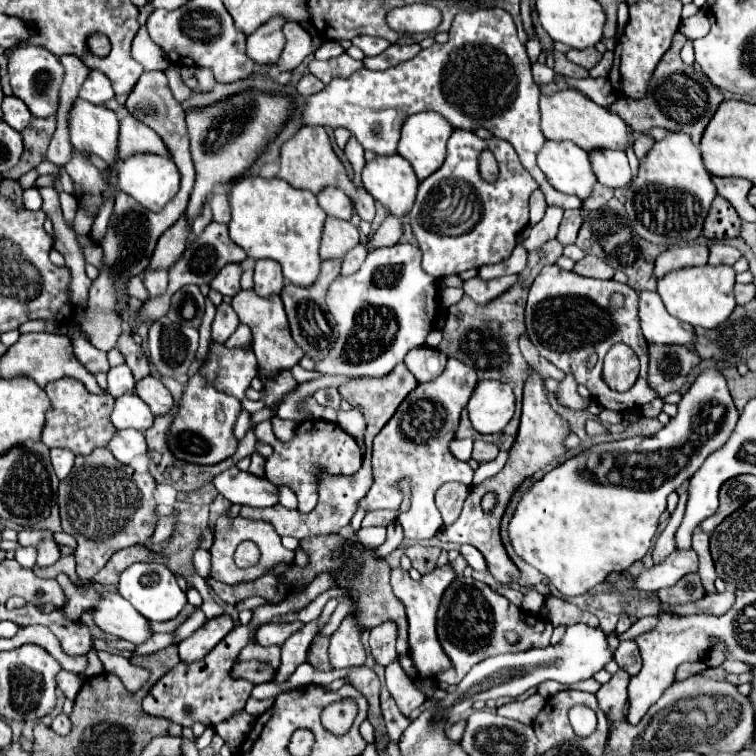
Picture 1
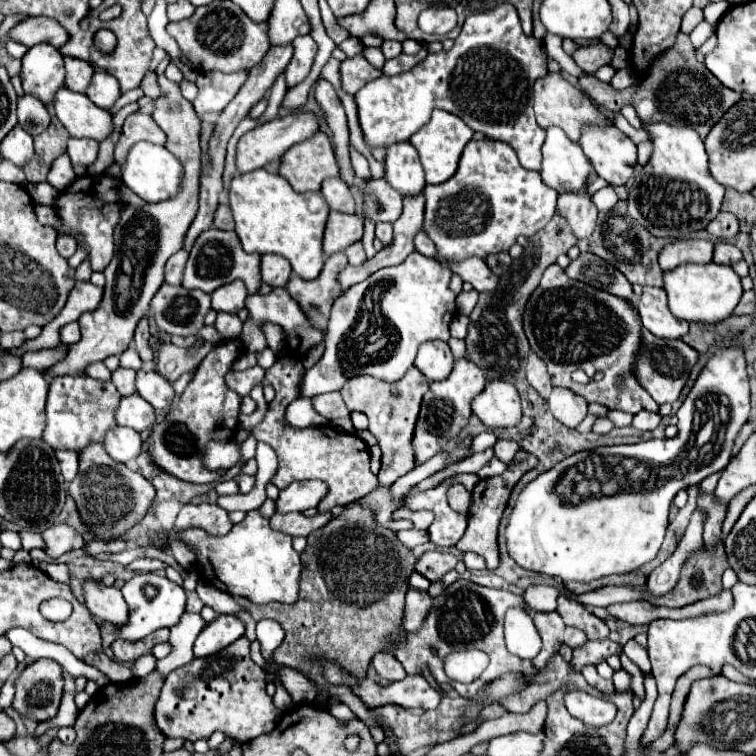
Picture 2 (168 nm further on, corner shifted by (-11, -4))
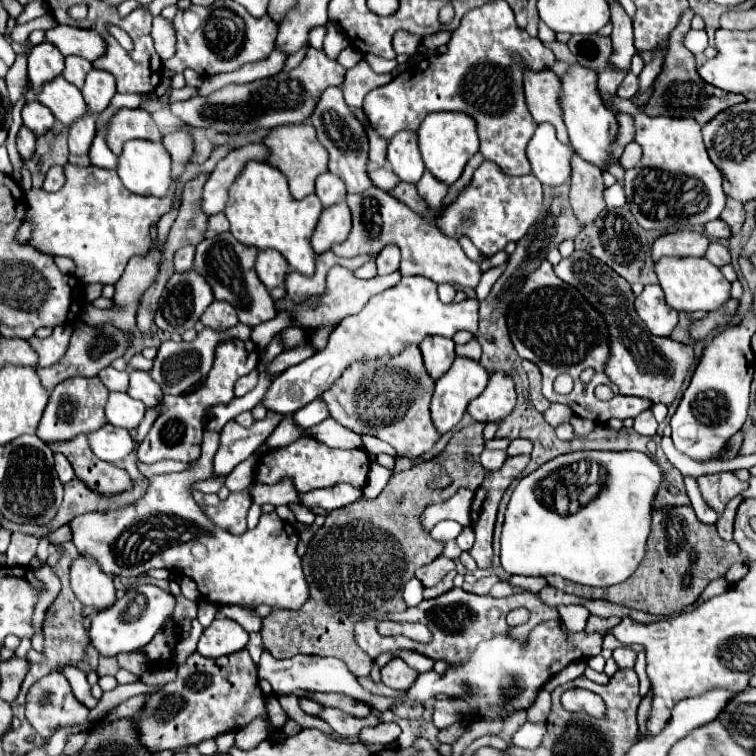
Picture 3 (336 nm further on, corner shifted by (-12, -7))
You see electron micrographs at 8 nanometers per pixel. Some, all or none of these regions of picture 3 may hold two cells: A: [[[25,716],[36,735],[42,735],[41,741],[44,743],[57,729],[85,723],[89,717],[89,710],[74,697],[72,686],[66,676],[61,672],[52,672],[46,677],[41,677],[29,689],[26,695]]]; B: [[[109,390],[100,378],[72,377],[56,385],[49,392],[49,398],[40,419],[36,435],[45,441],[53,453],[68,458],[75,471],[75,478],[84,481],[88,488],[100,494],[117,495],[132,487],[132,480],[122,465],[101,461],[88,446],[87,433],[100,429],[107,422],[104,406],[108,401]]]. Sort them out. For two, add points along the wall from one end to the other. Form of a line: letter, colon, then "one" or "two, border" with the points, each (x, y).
A: one
B: two, border (85, 435), (81, 433), (67, 440), (50, 441), (47, 443)

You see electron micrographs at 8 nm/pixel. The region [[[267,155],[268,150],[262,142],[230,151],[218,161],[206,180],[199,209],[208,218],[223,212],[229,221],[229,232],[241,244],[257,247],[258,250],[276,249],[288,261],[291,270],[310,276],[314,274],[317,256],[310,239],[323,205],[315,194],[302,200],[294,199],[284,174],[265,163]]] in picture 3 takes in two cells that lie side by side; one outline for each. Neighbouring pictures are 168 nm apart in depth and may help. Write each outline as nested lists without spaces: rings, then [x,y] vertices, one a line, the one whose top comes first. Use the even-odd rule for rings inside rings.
[[[263,143],[246,144],[242,148],[230,151],[224,159],[220,159],[215,166],[206,184],[199,202],[199,209],[208,218],[223,212],[228,202],[228,189],[236,176],[249,160],[265,161],[268,150]]]
[[[249,160],[228,189],[228,202],[223,213],[229,221],[229,232],[241,244],[257,247],[258,250],[276,249],[288,261],[291,270],[310,276],[314,274],[317,256],[317,253],[312,250],[310,239],[322,210],[323,205],[315,194],[307,195],[302,200],[294,199],[287,178],[279,169],[265,161]]]

